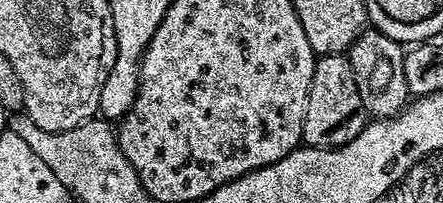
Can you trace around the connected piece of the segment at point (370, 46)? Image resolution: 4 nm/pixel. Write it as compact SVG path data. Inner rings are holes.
M366 28L360 36L349 45L347 57L355 72L355 84L359 84L361 106L374 119L394 118L401 113L410 101L407 76L403 72L403 60L406 47L400 42L391 40L383 32Z

